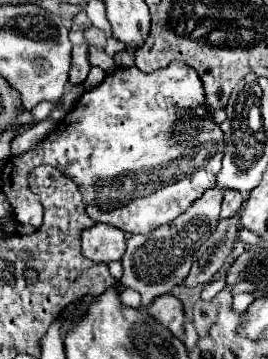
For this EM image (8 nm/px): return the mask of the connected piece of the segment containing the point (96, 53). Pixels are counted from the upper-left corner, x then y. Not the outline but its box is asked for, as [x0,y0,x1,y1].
[88,46,116,73]

